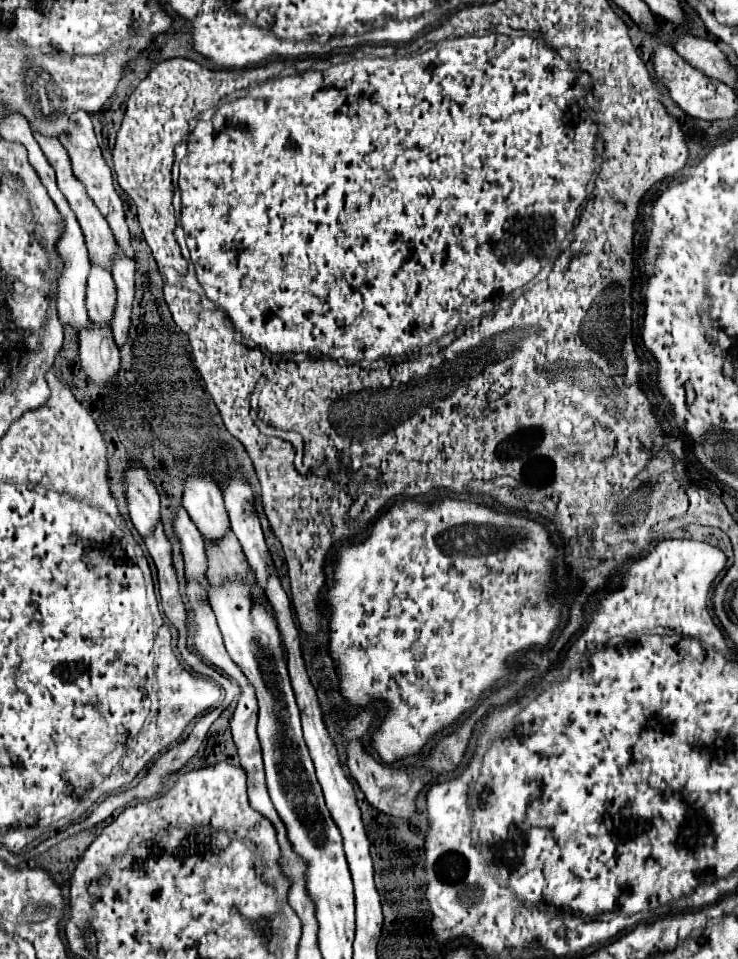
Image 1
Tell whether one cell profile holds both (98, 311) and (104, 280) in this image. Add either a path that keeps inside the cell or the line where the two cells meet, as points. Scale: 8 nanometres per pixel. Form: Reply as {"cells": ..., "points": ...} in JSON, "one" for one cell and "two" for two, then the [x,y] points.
{"cells":"one","points":[[104,297]]}

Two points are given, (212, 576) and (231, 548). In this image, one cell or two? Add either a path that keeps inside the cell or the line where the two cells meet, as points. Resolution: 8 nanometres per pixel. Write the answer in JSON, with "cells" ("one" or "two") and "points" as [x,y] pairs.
{"cells":"one","points":[[219,561]]}

